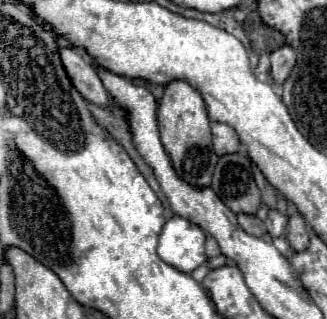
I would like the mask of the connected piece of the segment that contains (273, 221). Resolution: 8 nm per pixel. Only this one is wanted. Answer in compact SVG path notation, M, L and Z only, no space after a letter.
M270 209L268 219L266 219L266 229L270 237L280 237L286 231L286 223L288 223L288 215L278 211L278 209Z

